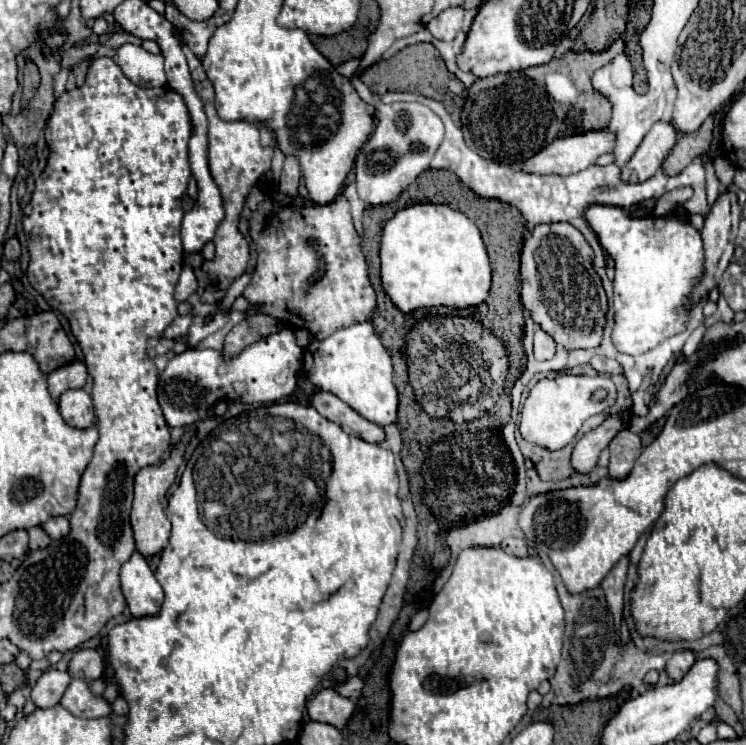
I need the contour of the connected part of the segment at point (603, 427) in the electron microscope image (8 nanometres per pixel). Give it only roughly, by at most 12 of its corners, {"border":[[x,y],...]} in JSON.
{"border":[[619,416],[587,432],[573,448],[573,468],[591,472],[599,452],[627,424]]}

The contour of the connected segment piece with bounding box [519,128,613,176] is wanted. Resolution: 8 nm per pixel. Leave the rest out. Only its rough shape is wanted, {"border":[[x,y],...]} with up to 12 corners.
{"border":[[613,134],[551,142],[521,164],[527,174],[575,174],[611,152]]}

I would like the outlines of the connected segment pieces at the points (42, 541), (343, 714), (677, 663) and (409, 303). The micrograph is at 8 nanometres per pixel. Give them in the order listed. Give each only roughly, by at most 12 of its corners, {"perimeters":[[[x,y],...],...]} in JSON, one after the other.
{"perimeters":[[[41,526],[29,530],[29,550],[47,548],[51,538]],[[333,688],[317,692],[307,716],[343,728],[355,704]],[[691,650],[675,652],[665,672],[673,682],[695,664]],[[445,204],[383,228],[381,280],[401,312],[479,306],[479,228]]]}

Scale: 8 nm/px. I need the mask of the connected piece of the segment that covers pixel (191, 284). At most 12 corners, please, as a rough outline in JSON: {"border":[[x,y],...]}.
{"border":[[185,264],[175,298],[187,300],[197,290],[191,266]]}

